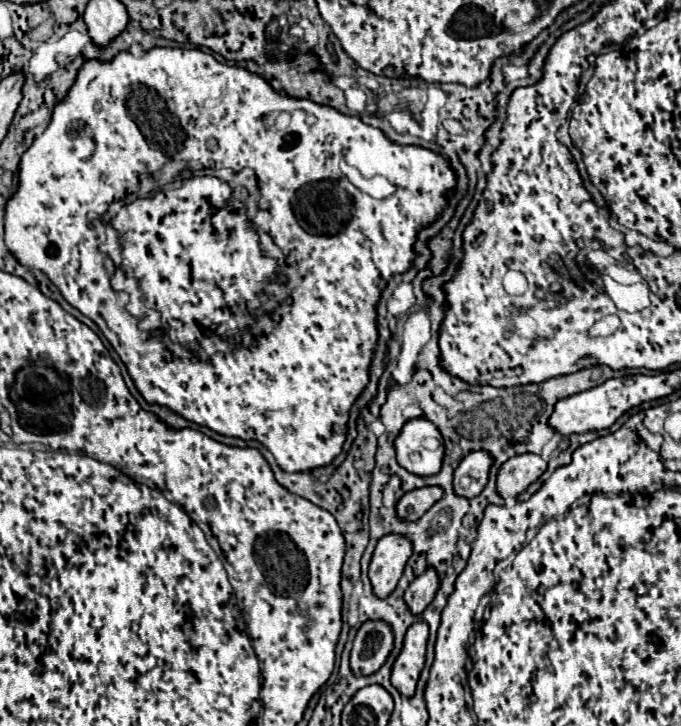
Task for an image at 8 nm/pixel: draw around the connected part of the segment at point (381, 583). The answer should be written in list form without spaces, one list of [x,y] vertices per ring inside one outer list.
[[[387,534],[377,542],[369,566],[369,578],[373,592],[379,598],[387,598],[395,590],[411,554],[413,544],[401,534]]]

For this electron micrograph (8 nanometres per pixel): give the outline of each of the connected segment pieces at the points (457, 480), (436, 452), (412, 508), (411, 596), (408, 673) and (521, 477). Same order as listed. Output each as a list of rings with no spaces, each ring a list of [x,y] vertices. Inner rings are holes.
[[[487,450],[469,452],[455,470],[455,478],[453,478],[455,492],[465,498],[479,496],[487,484],[489,468],[493,466],[493,462],[495,458]]]
[[[427,418],[409,420],[395,440],[397,462],[419,476],[431,476],[441,470],[445,442],[439,428]]]
[[[439,486],[411,490],[399,500],[397,514],[407,520],[419,520],[437,500],[441,500],[441,496],[443,496],[443,488]]]
[[[427,568],[421,576],[417,576],[405,592],[405,602],[409,604],[411,612],[421,614],[431,604],[439,586],[441,586],[441,580],[435,568]]]
[[[415,622],[405,634],[405,644],[401,654],[393,664],[391,684],[407,698],[415,696],[415,688],[425,666],[425,650],[427,650],[429,626],[427,622]]]
[[[521,454],[507,460],[497,478],[497,492],[503,498],[517,498],[525,492],[543,472],[547,470],[547,462],[537,454]]]

